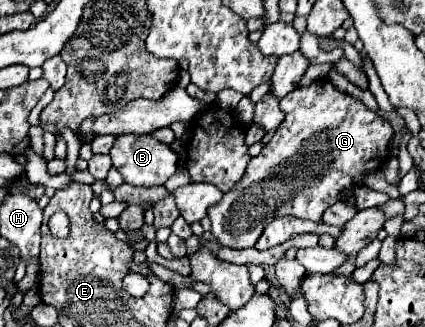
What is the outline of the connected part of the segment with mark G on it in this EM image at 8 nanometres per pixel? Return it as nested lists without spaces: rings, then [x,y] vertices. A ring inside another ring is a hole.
[[[318,79],[308,87],[296,87],[280,101],[280,109],[284,111],[286,119],[280,123],[270,143],[264,145],[258,157],[252,157],[244,177],[234,185],[234,189],[224,193],[220,203],[208,209],[208,217],[212,219],[212,235],[224,247],[254,247],[264,227],[282,215],[320,221],[322,213],[340,201],[340,193],[344,189],[358,185],[366,173],[384,167],[388,161],[388,143],[392,137],[390,123],[378,117],[374,111],[366,109],[362,101],[350,95],[342,95],[342,91],[338,91],[328,79]]]

